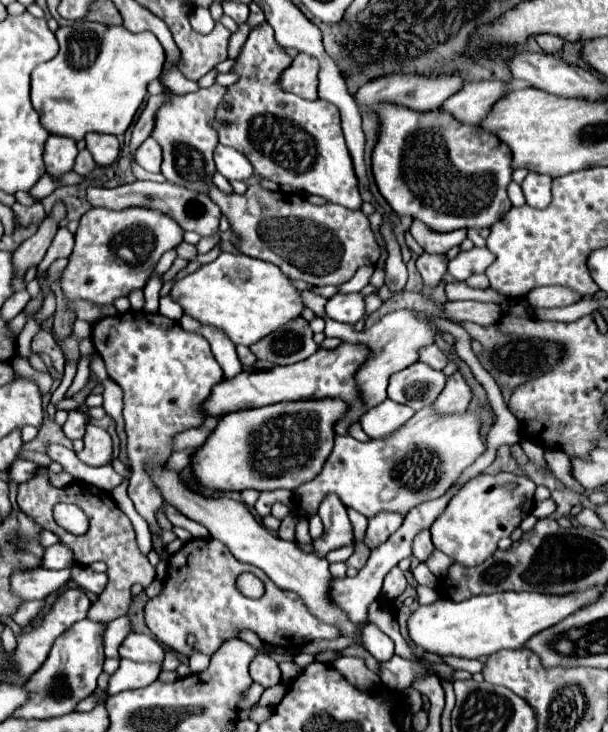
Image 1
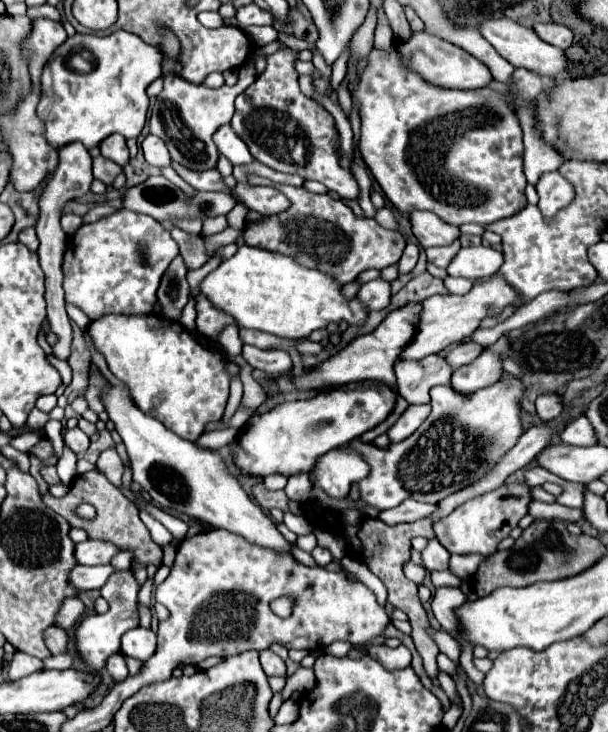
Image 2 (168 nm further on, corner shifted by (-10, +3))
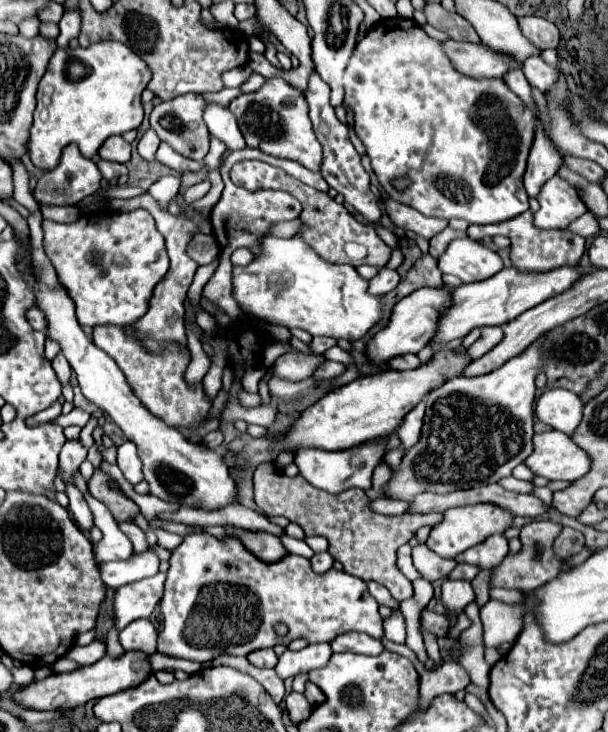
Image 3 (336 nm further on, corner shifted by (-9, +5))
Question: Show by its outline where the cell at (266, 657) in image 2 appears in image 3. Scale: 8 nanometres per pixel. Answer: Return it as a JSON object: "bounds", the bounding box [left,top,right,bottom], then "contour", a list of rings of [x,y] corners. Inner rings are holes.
{"bounds":[247,649,277,669],"contour":[[[259,649],[247,655],[247,659],[255,665],[255,667],[265,667],[265,669],[273,669],[277,665],[277,655],[273,649]]]}

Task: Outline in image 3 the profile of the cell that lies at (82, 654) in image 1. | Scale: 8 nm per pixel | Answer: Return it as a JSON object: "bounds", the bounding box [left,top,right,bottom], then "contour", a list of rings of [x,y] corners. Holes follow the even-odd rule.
{"bounds":[113,573,165,631],"contour":[[[157,573],[155,577],[141,579],[137,583],[129,583],[115,589],[113,627],[121,631],[135,619],[141,617],[149,619],[149,615],[153,613],[155,605],[163,595],[163,583],[165,583],[165,573]]]}

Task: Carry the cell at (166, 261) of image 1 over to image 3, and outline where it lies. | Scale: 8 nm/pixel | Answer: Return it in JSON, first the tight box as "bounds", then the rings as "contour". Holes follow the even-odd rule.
{"bounds":[149,175,179,211],"contour":[[[167,175],[167,177],[161,177],[159,181],[155,181],[151,187],[149,187],[149,195],[157,201],[157,205],[167,211],[169,209],[169,203],[171,199],[179,193],[179,177],[175,175]]]}

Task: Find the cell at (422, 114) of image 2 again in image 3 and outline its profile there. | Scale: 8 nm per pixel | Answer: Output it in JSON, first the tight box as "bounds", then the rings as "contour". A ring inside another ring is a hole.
{"bounds":[343,17,535,225],"contour":[[[395,17],[395,19],[381,19],[375,27],[371,27],[367,31],[367,37],[357,43],[357,47],[349,59],[349,65],[345,69],[343,83],[345,83],[345,103],[353,109],[353,115],[355,115],[357,137],[363,141],[363,145],[367,149],[371,167],[373,167],[379,183],[383,185],[383,189],[389,193],[389,197],[393,201],[409,205],[427,217],[441,217],[441,219],[457,217],[457,219],[465,219],[469,223],[477,223],[477,225],[507,221],[507,219],[513,219],[529,209],[529,197],[523,187],[523,173],[525,173],[529,147],[533,143],[535,119],[533,119],[533,113],[527,107],[523,107],[523,103],[517,99],[517,95],[513,95],[513,91],[509,91],[509,87],[505,87],[503,79],[471,79],[471,77],[461,75],[459,71],[455,71],[451,67],[447,55],[441,49],[441,41],[429,37],[413,19]],[[403,177],[407,177],[411,183],[407,189],[401,191],[393,185],[393,181],[403,179]]]}

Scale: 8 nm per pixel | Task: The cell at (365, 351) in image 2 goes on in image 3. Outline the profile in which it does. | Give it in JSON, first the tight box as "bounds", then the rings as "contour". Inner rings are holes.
{"bounds":[365,285,451,367],"contour":[[[445,285],[439,289],[423,287],[423,289],[417,289],[415,293],[407,295],[405,299],[401,299],[393,307],[389,323],[367,341],[367,347],[365,347],[367,361],[375,367],[381,367],[397,355],[419,353],[429,343],[429,339],[435,335],[435,323],[437,323],[439,315],[449,307],[449,301],[451,301],[451,295]]]}

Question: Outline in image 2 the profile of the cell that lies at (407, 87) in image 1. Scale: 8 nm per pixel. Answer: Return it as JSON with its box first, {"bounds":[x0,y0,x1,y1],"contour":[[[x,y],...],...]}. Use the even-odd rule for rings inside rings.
{"bounds":[400,31,492,89],"contour":[[[426,31],[422,33],[414,33],[406,43],[400,45],[402,51],[402,61],[414,69],[416,73],[420,73],[426,81],[440,85],[440,87],[448,87],[448,89],[480,89],[486,87],[492,81],[492,73],[486,69],[486,65],[482,61],[478,61],[476,57],[472,57],[470,53],[466,53],[464,49],[434,37]]]}

